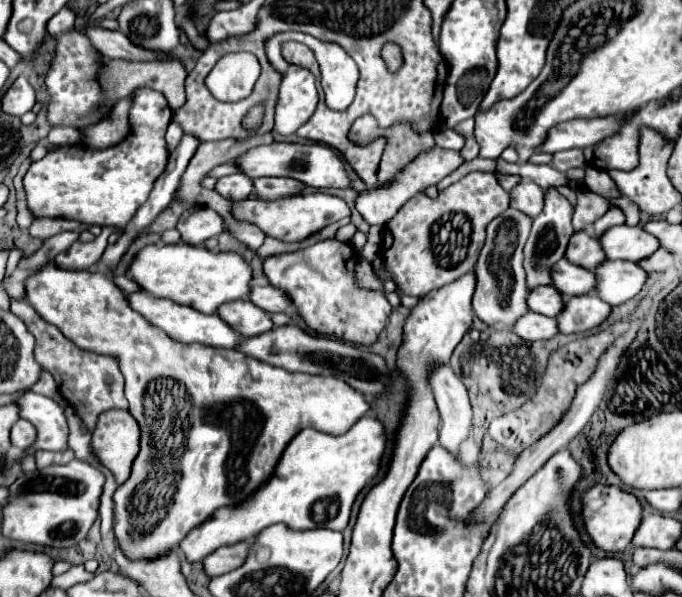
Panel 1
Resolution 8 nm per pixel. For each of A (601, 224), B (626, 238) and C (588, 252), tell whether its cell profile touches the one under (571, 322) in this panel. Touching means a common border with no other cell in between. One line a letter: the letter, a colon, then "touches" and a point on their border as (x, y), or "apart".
A: apart
B: apart
C: apart

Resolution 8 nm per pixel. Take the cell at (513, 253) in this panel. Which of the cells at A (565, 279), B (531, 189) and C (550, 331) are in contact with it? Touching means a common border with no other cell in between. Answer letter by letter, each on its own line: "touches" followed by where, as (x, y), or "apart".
A: apart
B: touches (521, 212)
C: touches (520, 318)

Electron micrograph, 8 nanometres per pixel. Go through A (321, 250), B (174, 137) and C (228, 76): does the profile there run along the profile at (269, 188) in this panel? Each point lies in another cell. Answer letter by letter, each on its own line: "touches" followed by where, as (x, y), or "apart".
A: apart
B: apart
C: apart

